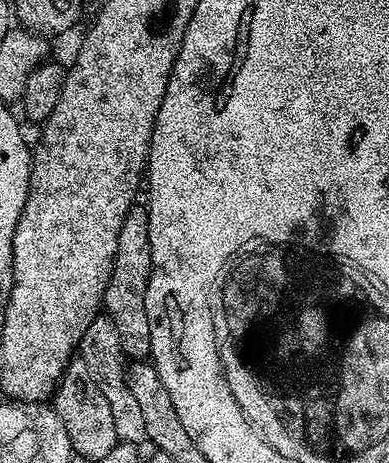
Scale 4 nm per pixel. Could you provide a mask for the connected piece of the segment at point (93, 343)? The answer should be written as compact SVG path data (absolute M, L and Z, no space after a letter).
M109 317L91 318L88 329L82 331L82 340L76 351L84 361L84 365L88 365L88 370L92 373L100 393L104 393L108 405L112 405L112 418L119 440L124 443L141 444L146 439L144 413L140 413L140 404L136 401L136 397L132 397L132 389L128 389L126 380L128 360L126 354L122 352L120 335L116 333L114 322Z

